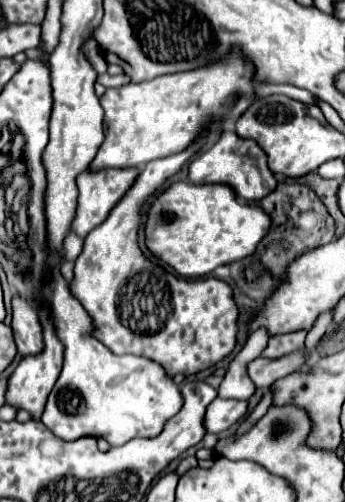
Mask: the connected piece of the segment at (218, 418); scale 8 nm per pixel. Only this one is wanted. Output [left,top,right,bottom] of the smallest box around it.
[206,398,248,434]

